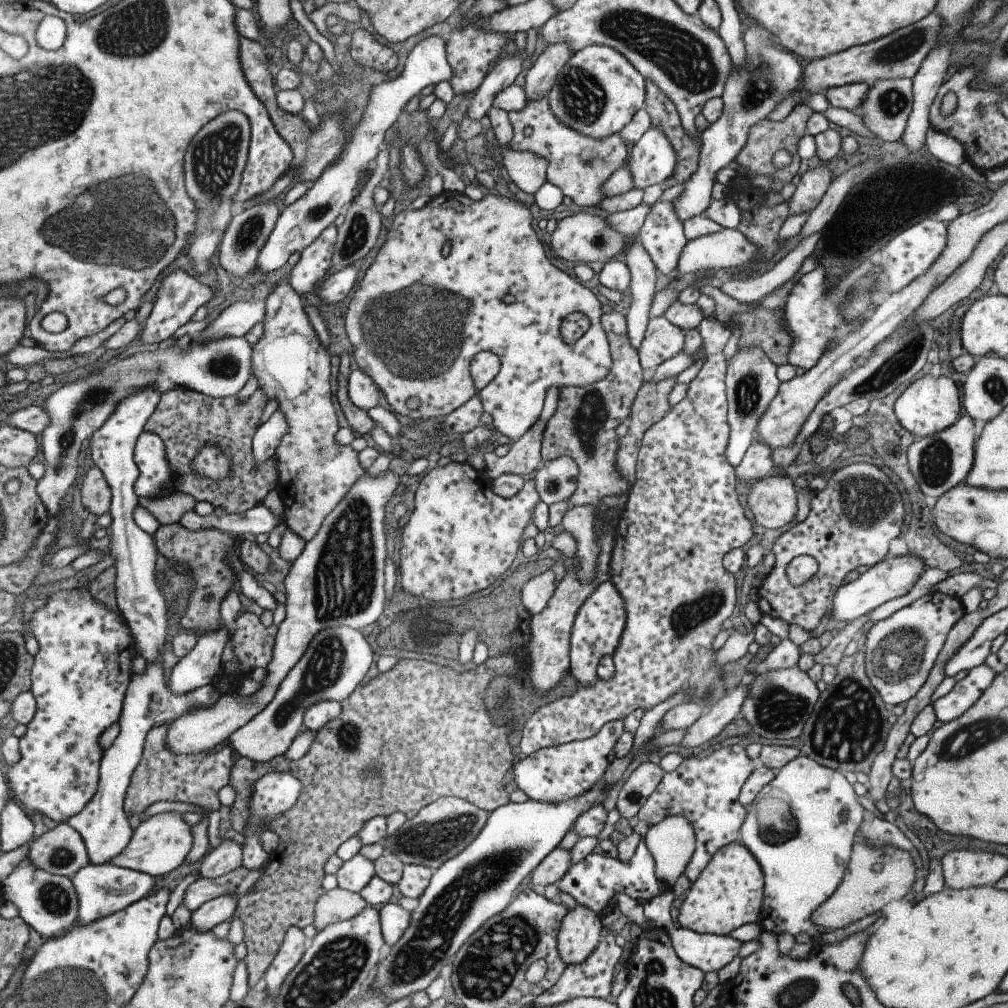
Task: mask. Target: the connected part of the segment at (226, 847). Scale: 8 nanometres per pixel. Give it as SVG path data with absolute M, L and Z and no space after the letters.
M223 838L218 846L203 856L196 868L202 877L213 879L242 866L243 845Z

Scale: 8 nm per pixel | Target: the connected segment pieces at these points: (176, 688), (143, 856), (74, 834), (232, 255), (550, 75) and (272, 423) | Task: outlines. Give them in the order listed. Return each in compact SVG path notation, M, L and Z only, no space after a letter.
M223 622L216 630L205 632L199 636L194 648L174 665L168 681L168 688L174 694L185 695L186 693L195 691L198 687L210 685L218 672L222 672L222 660L220 657L230 637L228 628Z
M163 812L144 819L133 831L128 846L110 864L150 876L164 876L176 870L187 859L193 845L191 826L184 821L182 813Z
M67 821L34 840L28 859L35 867L68 878L90 863L84 839Z
M272 200L261 202L241 214L232 217L219 244L220 264L226 272L238 278L246 278L257 270L257 258L261 248L266 244L280 212Z
M564 43L548 45L532 64L525 78L527 104L544 99L551 91L561 68L574 53Z
M278 410L266 423L255 430L251 442L252 472L254 472L254 466L264 464L275 456L275 448L286 432L288 432L286 417L282 411Z

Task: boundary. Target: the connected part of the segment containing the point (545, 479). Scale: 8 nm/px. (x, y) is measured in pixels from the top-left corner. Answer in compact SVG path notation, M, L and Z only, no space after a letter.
M569 456L543 462L534 479L539 500L547 505L568 500L576 490L578 475L578 465Z

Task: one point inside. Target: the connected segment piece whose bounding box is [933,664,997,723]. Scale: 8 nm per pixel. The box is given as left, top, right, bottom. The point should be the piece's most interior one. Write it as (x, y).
(964, 694)

